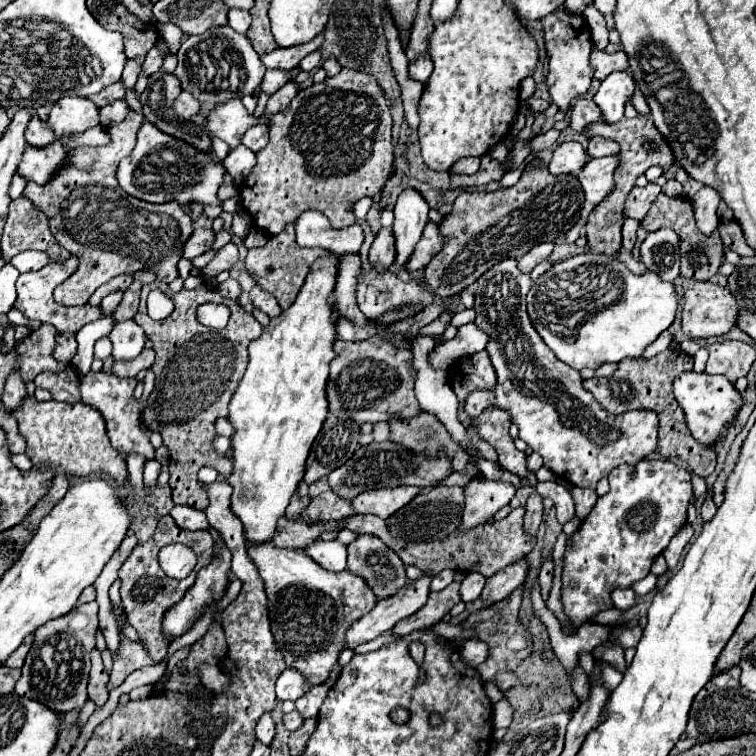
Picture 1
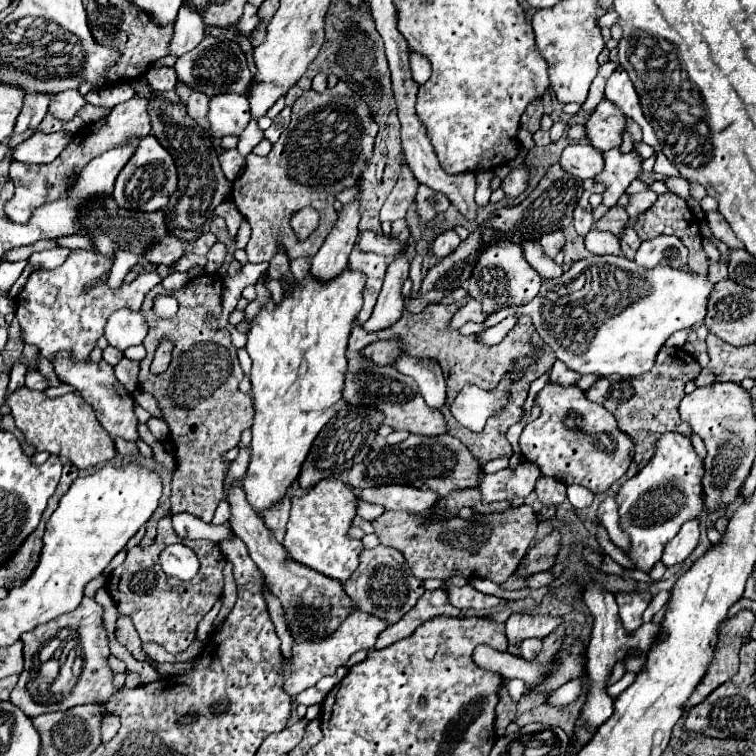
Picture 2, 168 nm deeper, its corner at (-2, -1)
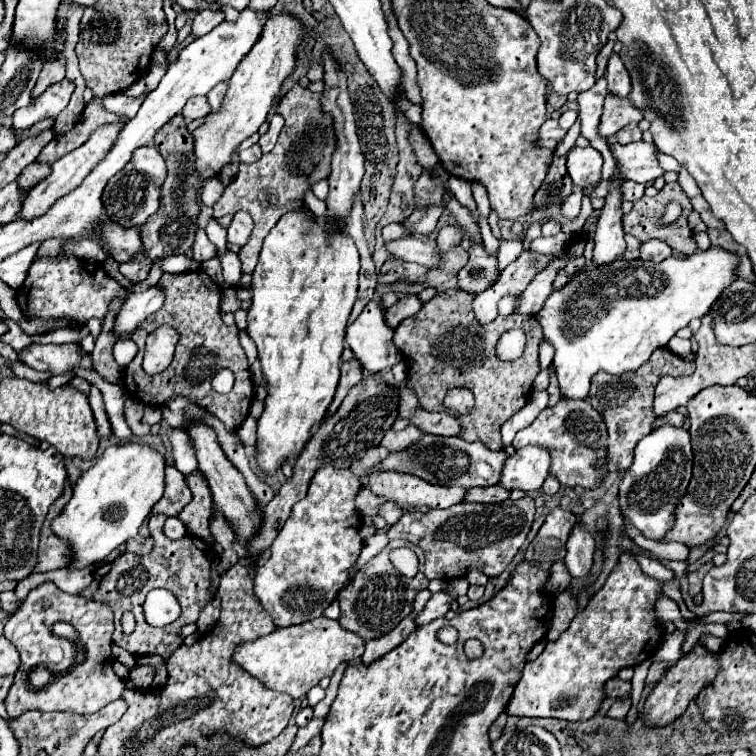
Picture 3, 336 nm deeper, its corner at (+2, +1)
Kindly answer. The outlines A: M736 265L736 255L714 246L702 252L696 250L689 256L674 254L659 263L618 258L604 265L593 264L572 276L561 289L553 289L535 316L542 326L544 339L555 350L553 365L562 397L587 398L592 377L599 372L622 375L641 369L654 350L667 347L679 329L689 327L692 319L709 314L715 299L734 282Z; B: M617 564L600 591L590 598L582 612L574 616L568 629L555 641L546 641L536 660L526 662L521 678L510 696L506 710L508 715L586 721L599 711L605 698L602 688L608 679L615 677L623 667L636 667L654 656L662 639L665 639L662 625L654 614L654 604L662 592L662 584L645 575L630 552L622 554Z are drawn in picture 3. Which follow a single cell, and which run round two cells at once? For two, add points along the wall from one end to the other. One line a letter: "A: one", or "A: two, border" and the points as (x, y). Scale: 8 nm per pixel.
A: one
B: one

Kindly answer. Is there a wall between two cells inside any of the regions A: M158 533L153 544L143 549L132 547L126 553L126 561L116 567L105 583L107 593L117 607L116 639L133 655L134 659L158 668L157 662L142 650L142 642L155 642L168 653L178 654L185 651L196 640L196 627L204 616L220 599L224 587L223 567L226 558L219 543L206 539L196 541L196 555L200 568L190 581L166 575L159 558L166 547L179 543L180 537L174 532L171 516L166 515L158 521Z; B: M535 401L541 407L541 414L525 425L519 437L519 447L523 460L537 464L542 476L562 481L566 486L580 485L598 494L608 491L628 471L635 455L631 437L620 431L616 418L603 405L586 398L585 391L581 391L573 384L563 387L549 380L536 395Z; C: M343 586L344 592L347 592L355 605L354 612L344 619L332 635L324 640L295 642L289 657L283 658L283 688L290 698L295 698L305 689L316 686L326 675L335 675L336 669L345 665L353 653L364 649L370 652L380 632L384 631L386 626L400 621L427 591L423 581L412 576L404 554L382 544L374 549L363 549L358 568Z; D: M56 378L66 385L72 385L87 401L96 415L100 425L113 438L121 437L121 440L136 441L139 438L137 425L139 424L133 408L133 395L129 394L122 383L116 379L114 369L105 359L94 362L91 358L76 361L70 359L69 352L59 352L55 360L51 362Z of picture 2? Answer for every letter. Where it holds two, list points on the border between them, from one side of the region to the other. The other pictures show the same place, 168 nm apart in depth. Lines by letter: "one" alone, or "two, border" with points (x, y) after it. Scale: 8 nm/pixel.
A: two, border (118, 617), (125, 615), (131, 621), (137, 634), (144, 640)
B: one
C: two, border (355, 610), (362, 610), (377, 616), (387, 625)
D: one

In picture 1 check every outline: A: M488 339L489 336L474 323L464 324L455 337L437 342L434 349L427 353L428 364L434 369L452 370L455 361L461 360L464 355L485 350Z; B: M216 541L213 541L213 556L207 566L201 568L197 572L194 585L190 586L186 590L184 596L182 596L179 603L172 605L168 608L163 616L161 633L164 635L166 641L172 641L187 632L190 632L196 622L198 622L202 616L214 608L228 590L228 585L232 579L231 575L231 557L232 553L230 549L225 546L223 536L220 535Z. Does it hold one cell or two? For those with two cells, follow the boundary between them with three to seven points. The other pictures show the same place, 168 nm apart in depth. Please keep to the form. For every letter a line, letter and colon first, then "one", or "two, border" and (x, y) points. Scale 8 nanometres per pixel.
A: one
B: one

